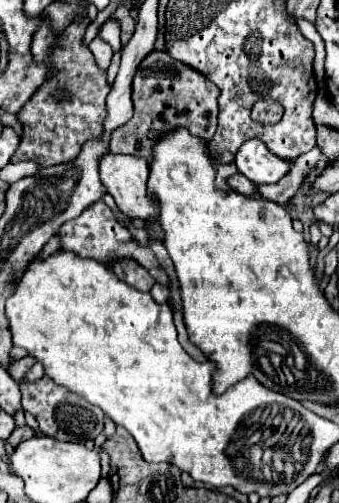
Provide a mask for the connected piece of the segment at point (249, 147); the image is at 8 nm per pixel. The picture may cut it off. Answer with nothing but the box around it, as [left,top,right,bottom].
[234,137,290,185]

